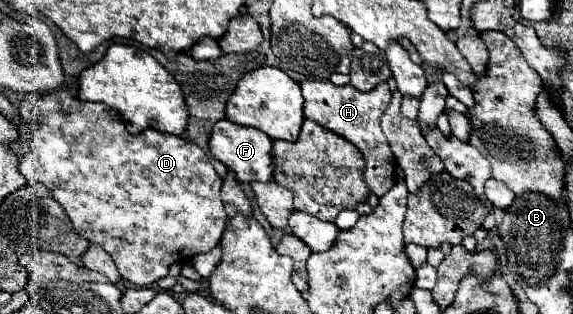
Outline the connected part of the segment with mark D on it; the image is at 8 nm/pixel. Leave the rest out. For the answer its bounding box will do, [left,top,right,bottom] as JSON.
[19,90,227,288]

